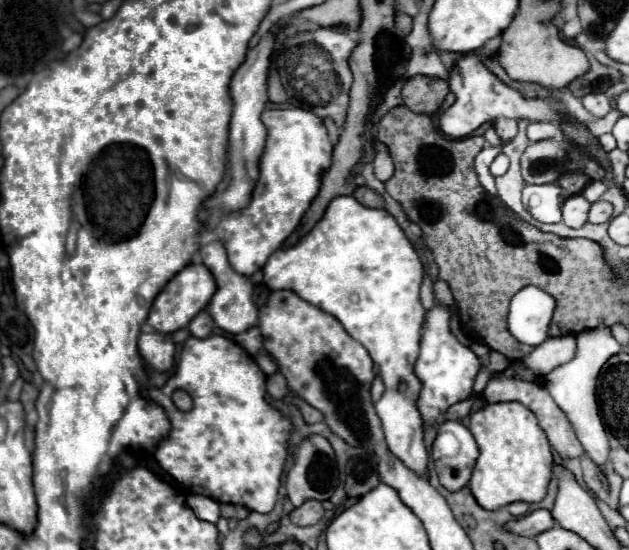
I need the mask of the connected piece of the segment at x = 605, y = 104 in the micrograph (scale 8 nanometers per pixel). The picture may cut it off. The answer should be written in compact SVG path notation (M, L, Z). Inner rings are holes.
M588 93L582 97L582 105L594 115L594 117L604 117L612 107L610 99L604 93Z

